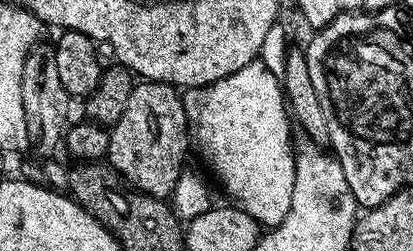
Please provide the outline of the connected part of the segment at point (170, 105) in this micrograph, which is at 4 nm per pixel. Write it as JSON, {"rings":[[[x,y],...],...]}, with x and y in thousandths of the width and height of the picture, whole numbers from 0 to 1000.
{"rings":[[[332,327],[315,371],[315,402],[305,402],[295,466],[286,466],[262,526],[257,645],[322,765],[404,797],[448,685],[446,625],[455,610],[455,554],[460,570],[460,458],[446,446],[446,410],[433,375],[438,367],[414,331]]]}

